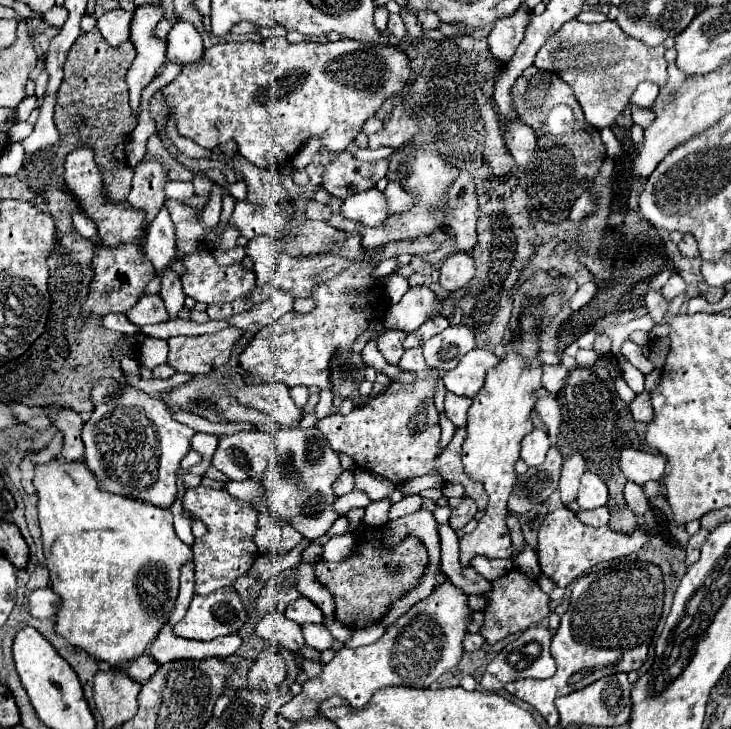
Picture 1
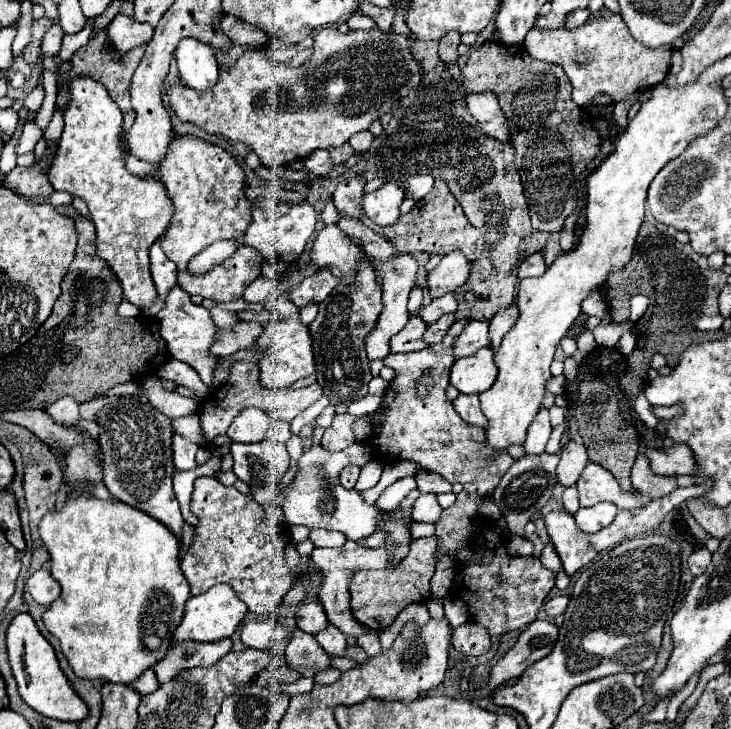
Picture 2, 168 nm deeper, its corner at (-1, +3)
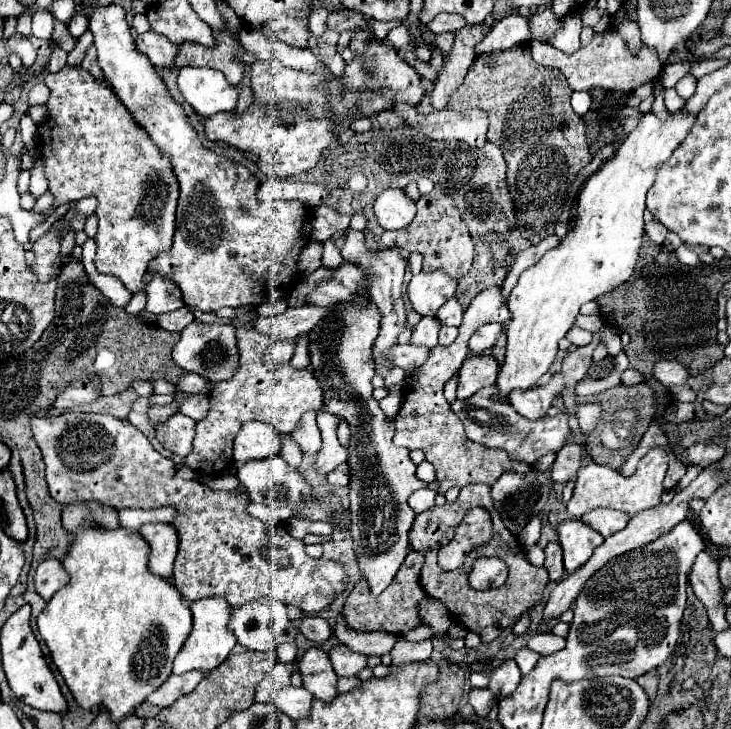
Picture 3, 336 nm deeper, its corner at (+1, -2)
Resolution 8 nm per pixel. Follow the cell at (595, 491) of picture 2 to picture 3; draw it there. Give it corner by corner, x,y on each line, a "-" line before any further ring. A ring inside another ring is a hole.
655,447
651,449
637,465
635,473
631,477
625,477
621,475
617,469
611,469
607,465
599,465
599,463
593,463
589,461
587,465
583,465
577,473
577,481
575,481
575,489
573,489
573,497
571,501
567,503
567,511
573,515
573,517
581,517
585,515
585,511
591,511
591,509
599,509
599,507
605,507
605,509
621,509
625,511
627,515
635,515
639,511
645,511
645,509
651,509
655,505
661,503
661,493
663,493
663,477
665,477
665,471
667,471
667,465
669,465
669,459
667,459
667,451
661,449
661,447

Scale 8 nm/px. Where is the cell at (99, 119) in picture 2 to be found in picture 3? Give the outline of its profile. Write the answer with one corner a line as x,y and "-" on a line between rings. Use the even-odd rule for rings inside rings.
67,65
59,73
45,73
43,81
51,89
51,97
47,101
49,115
37,127
35,141
37,145
41,145
37,149
43,159
43,171
49,181
49,191
53,195
53,207
61,207
65,205
65,201
77,201
89,195
97,197
99,231
95,235
95,267
99,273
119,277
131,293
139,293
145,287
149,261
155,255
169,251
173,243
179,181
175,179
175,171
171,171
171,161
159,151
159,147
155,147
155,143
151,143
147,131
139,127
139,123
131,117
127,107
123,107
113,89
97,81
83,67

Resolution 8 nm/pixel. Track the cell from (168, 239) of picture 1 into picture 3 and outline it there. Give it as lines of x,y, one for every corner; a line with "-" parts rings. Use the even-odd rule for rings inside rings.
151,275
149,283
145,285
145,293
147,293
147,307
145,309
155,315
171,313
171,311
185,305
181,299
179,287
159,275

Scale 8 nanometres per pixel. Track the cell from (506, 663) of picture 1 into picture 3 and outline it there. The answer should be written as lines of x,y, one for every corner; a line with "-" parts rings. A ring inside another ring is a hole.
543,631
543,633
537,633
529,639
529,649
537,651
539,655
551,655
551,653
557,653
559,649
565,647
565,639
563,637
557,637
553,635
551,631

